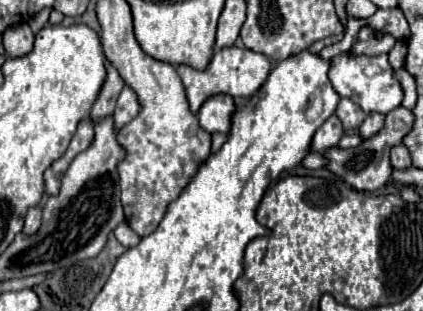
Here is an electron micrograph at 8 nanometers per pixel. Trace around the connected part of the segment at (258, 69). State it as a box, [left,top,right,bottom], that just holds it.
[177,47,271,115]

